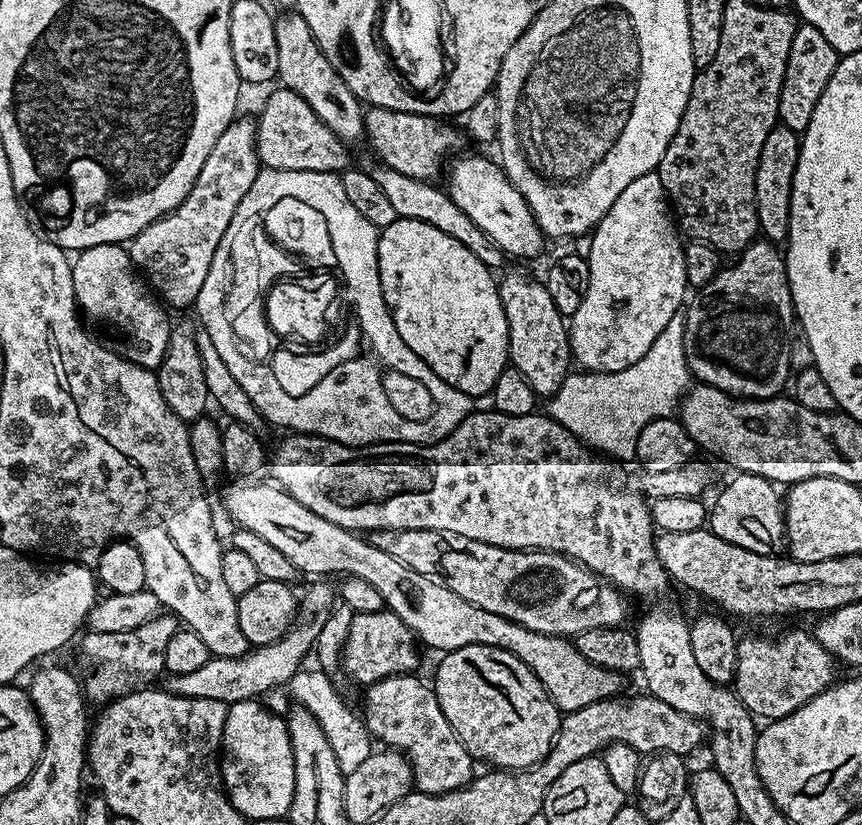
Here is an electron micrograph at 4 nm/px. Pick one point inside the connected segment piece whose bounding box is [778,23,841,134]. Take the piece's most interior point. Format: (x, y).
(812, 62)

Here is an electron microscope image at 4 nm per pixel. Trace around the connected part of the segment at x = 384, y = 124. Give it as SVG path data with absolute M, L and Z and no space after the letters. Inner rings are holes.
M369 107L362 121L362 132L365 137L368 135L368 144L376 151L376 156L380 159L377 161L383 167L398 170L398 174L406 174L415 180L432 182L437 179L440 167L442 172L449 157L461 151L461 129L451 128L448 124L451 123L434 116Z

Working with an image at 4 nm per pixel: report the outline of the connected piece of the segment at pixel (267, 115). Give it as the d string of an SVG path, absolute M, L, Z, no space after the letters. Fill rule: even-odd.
M283 86L271 89L272 93L264 100L264 109L256 120L256 149L261 165L274 170L314 170L315 172L335 172L349 167L345 141L336 135L336 131L326 126L306 106L294 90Z

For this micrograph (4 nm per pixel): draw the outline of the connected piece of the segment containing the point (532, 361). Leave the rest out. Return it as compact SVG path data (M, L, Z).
M507 272L503 273L504 277L499 277L498 287L508 323L508 358L511 367L517 368L522 378L530 382L537 397L550 398L569 376L568 364L573 363L566 318L558 306L554 306L539 279L531 280L524 272Z

